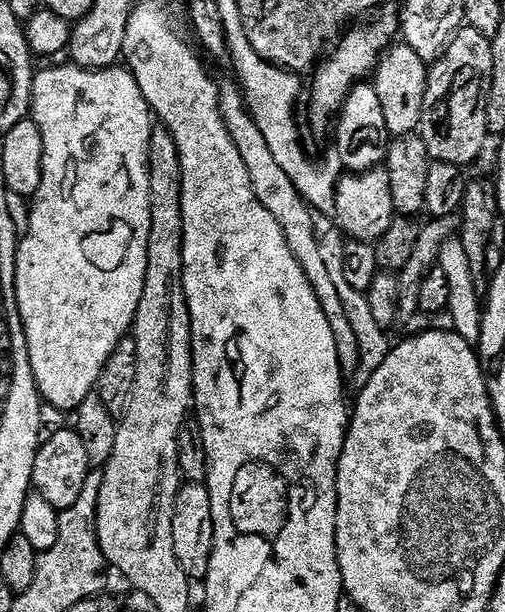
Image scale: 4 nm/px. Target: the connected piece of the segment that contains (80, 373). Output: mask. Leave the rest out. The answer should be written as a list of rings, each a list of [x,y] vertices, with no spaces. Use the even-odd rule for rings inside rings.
[[[125,66],[113,68],[46,68],[34,77],[34,102],[32,118],[42,130],[44,158],[42,181],[29,205],[30,225],[21,237],[16,262],[16,298],[22,325],[26,331],[28,354],[35,370],[46,380],[94,380],[102,367],[110,364],[110,355],[116,346],[133,329],[134,315],[138,313],[140,298],[144,294],[144,282],[148,270],[148,246],[150,245],[150,139],[156,124],[152,119],[150,103],[144,98],[136,78]]]

